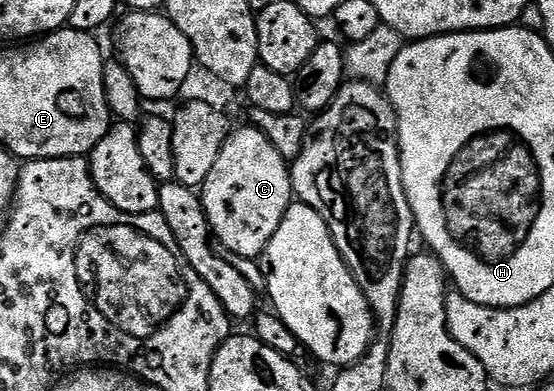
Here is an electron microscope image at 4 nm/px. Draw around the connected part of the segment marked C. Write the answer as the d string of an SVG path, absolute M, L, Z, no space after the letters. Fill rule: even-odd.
M245 126L231 130L216 165L212 165L212 173L202 182L200 194L213 238L227 251L245 259L258 259L291 205L290 167L260 129Z

